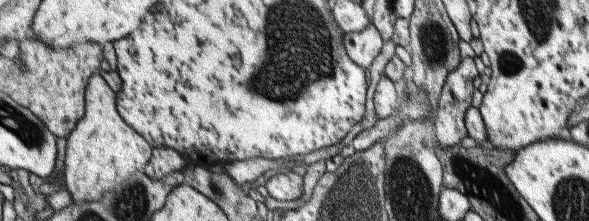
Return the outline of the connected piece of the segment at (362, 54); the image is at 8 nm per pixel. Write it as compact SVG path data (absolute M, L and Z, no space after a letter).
M372 22L366 29L346 33L344 37L346 51L354 63L367 70L374 59L378 57L384 42L380 32Z

